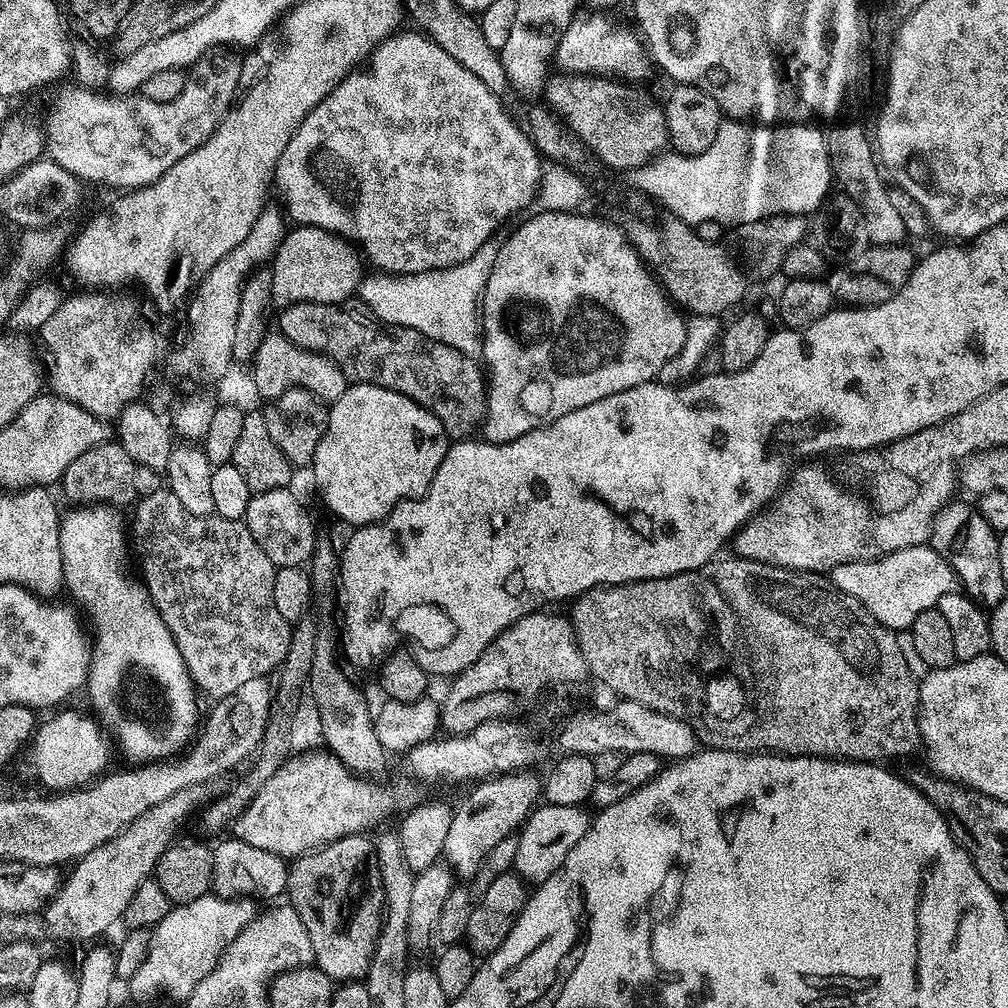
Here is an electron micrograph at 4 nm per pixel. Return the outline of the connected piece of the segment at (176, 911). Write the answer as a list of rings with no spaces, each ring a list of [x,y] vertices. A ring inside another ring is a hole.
[[[215,894],[173,906],[166,918],[151,929],[146,958],[127,981],[131,999],[137,1002],[165,996],[168,1000],[187,1001],[194,986],[214,970],[230,942],[234,942],[234,938],[257,915],[258,908],[253,901],[247,898],[225,900]]]

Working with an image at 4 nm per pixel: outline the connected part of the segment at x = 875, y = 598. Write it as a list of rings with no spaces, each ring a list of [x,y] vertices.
[[[915,544],[897,552],[866,560],[855,560],[832,569],[830,579],[846,594],[858,598],[875,620],[893,630],[911,629],[922,610],[936,607],[942,594],[957,591],[956,572],[928,544]]]

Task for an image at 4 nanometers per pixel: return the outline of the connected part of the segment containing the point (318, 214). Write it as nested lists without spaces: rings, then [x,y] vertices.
[[[419,31],[402,32],[383,40],[372,51],[363,70],[353,71],[352,75],[345,78],[330,95],[322,98],[322,102],[318,102],[314,110],[310,110],[308,117],[298,126],[294,138],[290,138],[286,150],[282,150],[282,158],[278,158],[274,173],[275,185],[278,188],[280,186],[288,206],[287,215],[291,219],[293,216],[297,225],[321,228],[359,242],[363,255],[367,259],[369,256],[380,267],[377,269],[396,274],[448,267],[471,256],[488,242],[486,240],[491,236],[492,230],[498,227],[502,220],[522,207],[531,196],[533,199],[542,175],[541,153],[527,131],[521,125],[519,128],[504,113],[504,108],[496,97],[499,95],[493,89],[487,88],[477,76],[470,74],[470,70],[466,70],[462,62],[450,58],[450,54],[446,54],[446,50],[442,50],[442,46],[438,46],[427,35]]]

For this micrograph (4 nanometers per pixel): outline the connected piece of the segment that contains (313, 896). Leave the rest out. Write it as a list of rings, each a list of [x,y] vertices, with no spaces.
[[[364,834],[343,836],[314,852],[297,857],[288,870],[286,894],[292,908],[310,934],[312,959],[334,982],[360,982],[368,975],[368,967],[384,919],[384,890],[378,866],[378,848]]]

